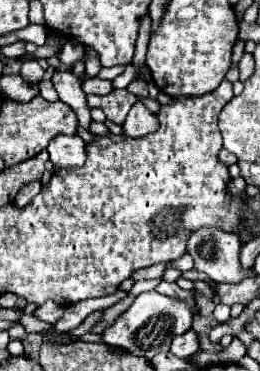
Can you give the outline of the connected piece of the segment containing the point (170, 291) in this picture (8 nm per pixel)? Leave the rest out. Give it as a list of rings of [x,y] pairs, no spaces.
[[[160,281],[160,285],[156,287],[158,293],[164,293],[168,297],[178,297],[178,299],[192,299],[192,291],[182,291],[176,283],[166,283],[166,281]]]

